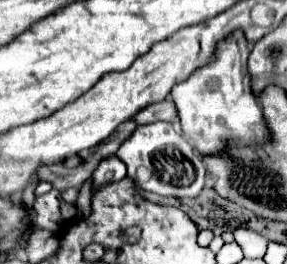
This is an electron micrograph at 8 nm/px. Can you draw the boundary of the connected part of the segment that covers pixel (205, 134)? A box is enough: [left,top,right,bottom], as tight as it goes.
[170,34,266,154]

